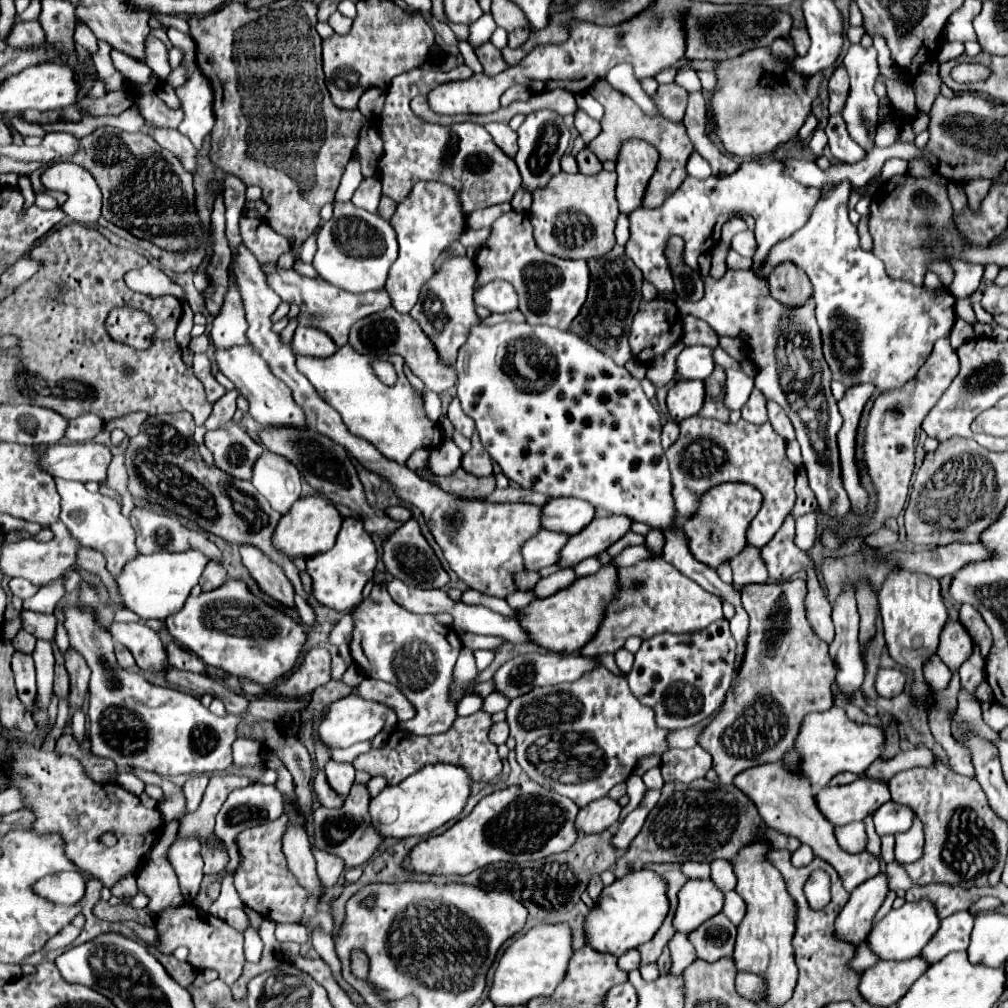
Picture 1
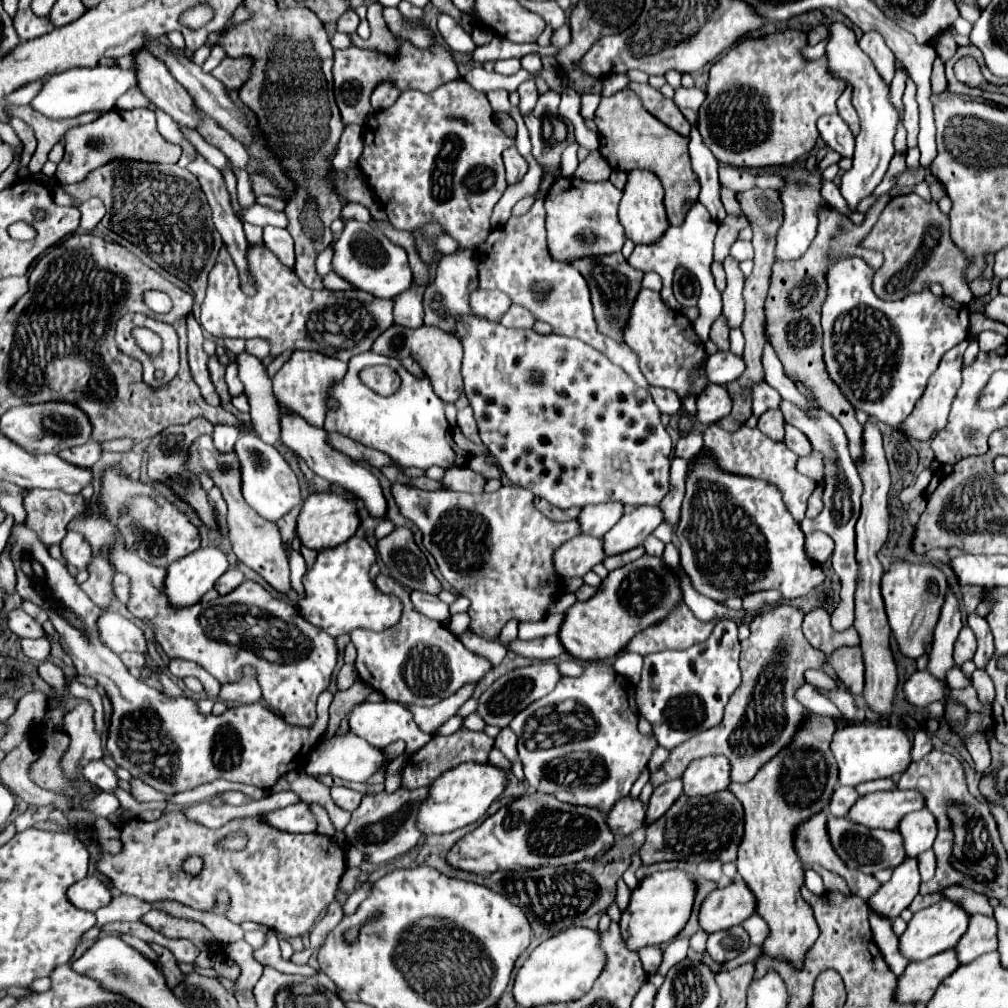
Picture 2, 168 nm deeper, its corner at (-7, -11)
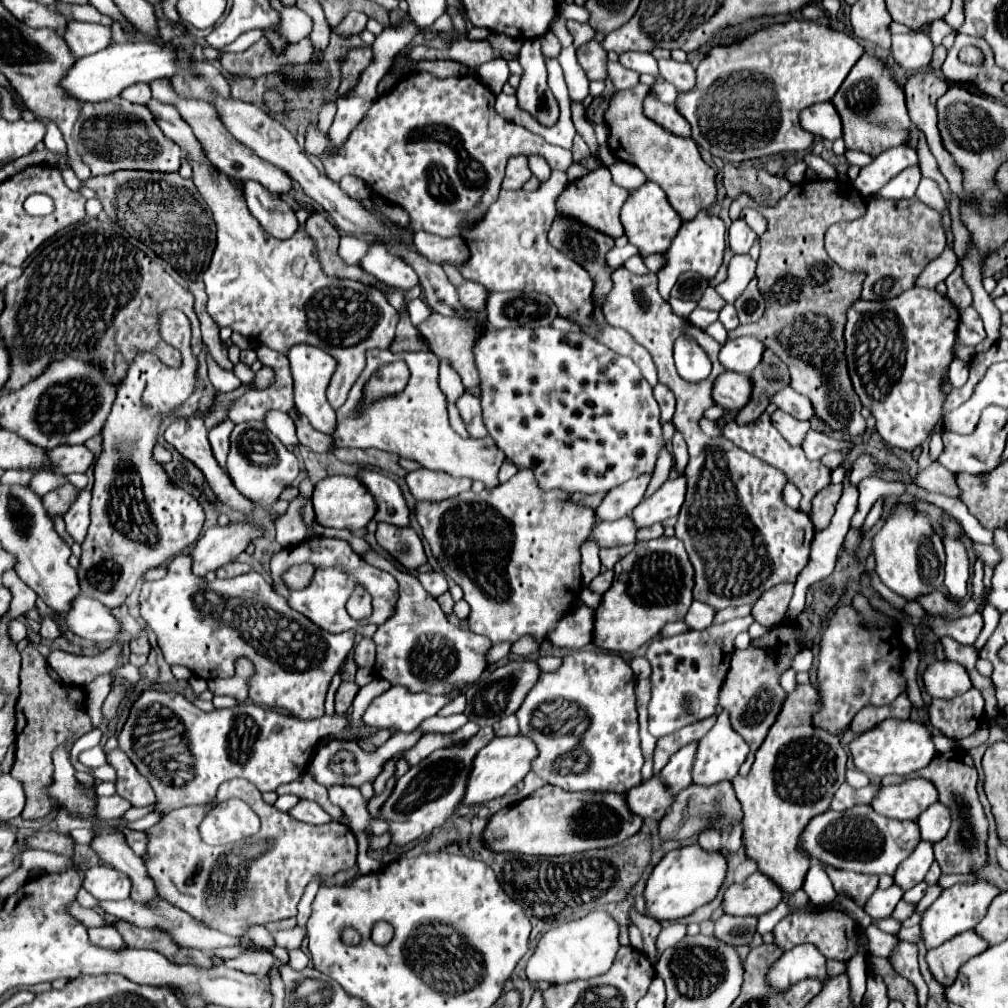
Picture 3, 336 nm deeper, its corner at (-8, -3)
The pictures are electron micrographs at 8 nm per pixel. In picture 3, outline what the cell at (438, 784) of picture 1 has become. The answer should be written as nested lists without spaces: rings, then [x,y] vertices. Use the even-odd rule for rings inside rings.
[[[509,735],[509,737],[495,737],[489,741],[487,747],[483,747],[477,755],[477,761],[473,763],[473,773],[469,775],[469,789],[465,791],[463,805],[475,805],[485,803],[495,797],[503,797],[507,791],[511,791],[523,777],[531,771],[531,763],[537,757],[537,745],[525,737],[525,735]]]

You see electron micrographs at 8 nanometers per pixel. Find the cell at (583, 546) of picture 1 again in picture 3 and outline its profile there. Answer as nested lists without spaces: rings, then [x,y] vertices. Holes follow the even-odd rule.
[[[685,475],[667,479],[655,491],[653,497],[649,497],[647,501],[643,501],[633,509],[633,521],[637,521],[637,527],[641,529],[679,515],[679,509],[685,501],[685,491],[687,491]]]

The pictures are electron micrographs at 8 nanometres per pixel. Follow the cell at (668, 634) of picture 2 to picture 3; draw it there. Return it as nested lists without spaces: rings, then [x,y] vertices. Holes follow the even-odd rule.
[[[675,621],[675,623],[669,623],[665,625],[665,629],[661,631],[663,637],[673,637],[673,635],[679,635],[679,633],[685,633],[689,631],[689,627],[685,625],[685,621]]]

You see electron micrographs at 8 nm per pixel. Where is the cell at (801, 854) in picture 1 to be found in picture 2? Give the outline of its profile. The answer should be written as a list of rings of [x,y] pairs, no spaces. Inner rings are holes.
[[[806,869],[806,871],[804,871],[804,883],[806,883],[806,887],[808,887],[812,893],[816,893],[816,895],[820,895],[820,893],[826,891],[824,885],[822,885],[822,877],[820,877],[814,869]]]

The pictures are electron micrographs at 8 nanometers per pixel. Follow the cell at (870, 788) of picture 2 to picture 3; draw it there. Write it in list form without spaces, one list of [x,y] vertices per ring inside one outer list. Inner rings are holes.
[[[853,769],[853,771],[847,771],[847,783],[851,785],[851,787],[865,787],[867,783],[869,783],[869,777],[867,775],[863,775],[861,771],[857,771],[857,769]]]

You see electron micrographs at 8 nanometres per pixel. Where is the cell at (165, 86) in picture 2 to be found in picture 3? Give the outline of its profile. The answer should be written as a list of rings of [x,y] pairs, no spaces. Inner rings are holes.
[[[169,79],[165,81],[153,81],[151,83],[151,91],[153,91],[153,97],[159,99],[159,101],[165,101],[165,103],[171,103],[177,107],[177,111],[185,117],[185,121],[191,125],[195,137],[201,141],[203,149],[207,151],[207,157],[213,165],[217,165],[217,169],[223,169],[223,173],[229,173],[229,177],[235,177],[235,179],[253,179],[253,181],[259,181],[261,185],[265,185],[271,193],[279,193],[279,195],[287,195],[291,189],[293,189],[293,181],[291,177],[269,165],[267,161],[263,161],[261,157],[257,157],[249,147],[245,147],[241,141],[237,141],[227,129],[225,125],[221,123],[219,119],[219,113],[207,105],[207,103],[201,103],[201,101],[193,101],[193,99],[181,99],[173,93],[173,87],[169,85]]]

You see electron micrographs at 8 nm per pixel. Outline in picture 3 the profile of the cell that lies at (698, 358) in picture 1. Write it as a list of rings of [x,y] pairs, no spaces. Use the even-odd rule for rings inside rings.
[[[757,337],[727,339],[727,343],[719,353],[719,361],[725,365],[727,371],[749,375],[759,365],[763,351],[765,351],[765,345]]]

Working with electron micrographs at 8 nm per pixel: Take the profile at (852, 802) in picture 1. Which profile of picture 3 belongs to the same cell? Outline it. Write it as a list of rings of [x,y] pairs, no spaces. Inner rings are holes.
[[[907,779],[901,785],[881,785],[871,807],[889,819],[917,821],[917,817],[937,799],[939,793],[931,781]]]

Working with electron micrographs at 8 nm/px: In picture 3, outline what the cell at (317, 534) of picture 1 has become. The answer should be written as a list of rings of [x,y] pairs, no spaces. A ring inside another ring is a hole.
[[[347,475],[325,477],[323,481],[319,481],[313,491],[313,507],[315,507],[315,521],[319,525],[349,529],[349,531],[363,529],[377,513],[377,505],[369,489],[361,481],[357,481],[357,477],[347,477]]]

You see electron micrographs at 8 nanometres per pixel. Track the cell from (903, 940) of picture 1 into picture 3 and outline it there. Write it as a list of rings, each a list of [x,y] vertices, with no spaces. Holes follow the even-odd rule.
[[[975,879],[973,883],[955,883],[953,887],[945,889],[937,901],[923,913],[921,919],[921,929],[923,929],[923,941],[927,945],[927,949],[933,949],[949,939],[953,939],[955,935],[975,929],[975,925],[985,917],[991,901],[1001,893],[1001,889],[993,883],[989,883],[987,879]]]

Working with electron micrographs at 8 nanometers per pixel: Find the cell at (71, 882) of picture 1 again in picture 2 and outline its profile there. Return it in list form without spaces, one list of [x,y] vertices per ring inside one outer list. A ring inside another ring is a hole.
[[[84,877],[66,891],[68,901],[82,911],[96,911],[110,903],[110,889],[98,877]]]

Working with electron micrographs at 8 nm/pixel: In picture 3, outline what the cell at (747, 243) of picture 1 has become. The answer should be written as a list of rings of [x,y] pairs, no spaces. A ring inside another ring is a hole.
[[[741,217],[731,223],[727,233],[729,233],[729,247],[733,249],[733,253],[749,253],[753,241],[757,239],[753,229]]]

